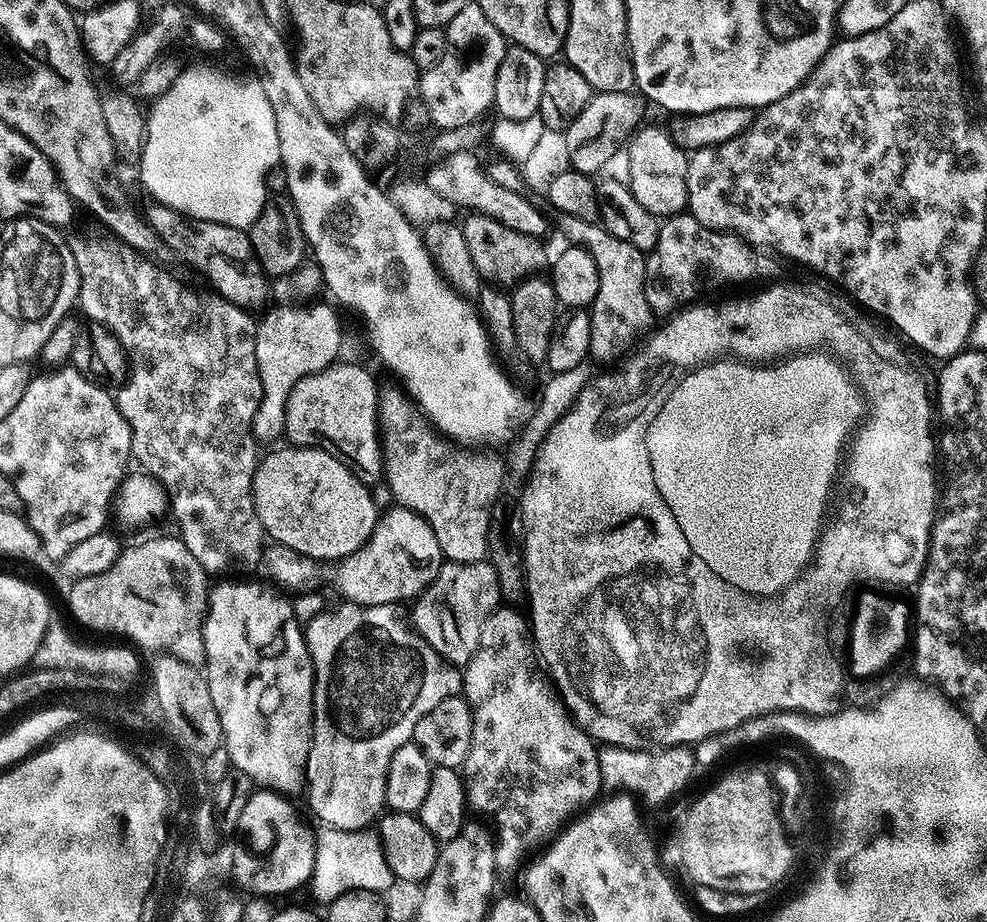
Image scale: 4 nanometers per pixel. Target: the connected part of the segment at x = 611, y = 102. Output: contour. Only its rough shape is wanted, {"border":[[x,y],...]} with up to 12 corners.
{"border":[[635,91],[596,92],[563,131],[571,171],[596,174],[643,121]]}

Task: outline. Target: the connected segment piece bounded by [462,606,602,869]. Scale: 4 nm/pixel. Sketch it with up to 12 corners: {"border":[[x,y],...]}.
{"border":[[497,606],[462,668],[473,813],[496,863],[551,841],[602,792],[597,743]]}

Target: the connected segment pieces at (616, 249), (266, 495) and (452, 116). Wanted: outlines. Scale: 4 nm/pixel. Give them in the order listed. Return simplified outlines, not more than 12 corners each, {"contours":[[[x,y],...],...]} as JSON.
{"contours":[[[559,213],[598,266],[589,357],[615,361],[653,327],[645,253],[603,223]],[[326,450],[257,463],[254,506],[275,543],[355,556],[378,523],[373,489]],[[470,2],[423,69],[432,124],[452,129],[493,107],[506,41]]]}

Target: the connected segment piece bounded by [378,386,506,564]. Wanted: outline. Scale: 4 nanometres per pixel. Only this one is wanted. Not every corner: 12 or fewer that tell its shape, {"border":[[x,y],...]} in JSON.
{"border":[[379,393],[386,485],[448,562],[488,554],[506,468]]}

